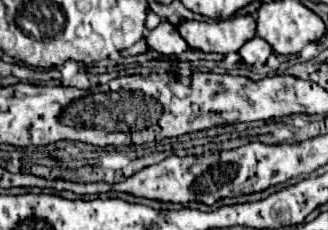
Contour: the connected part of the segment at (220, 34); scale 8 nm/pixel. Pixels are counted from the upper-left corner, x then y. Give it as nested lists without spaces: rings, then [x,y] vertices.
[[[230,17],[216,23],[182,21],[178,33],[190,49],[204,53],[230,53],[238,51],[248,39],[256,35],[256,21],[252,17]]]

